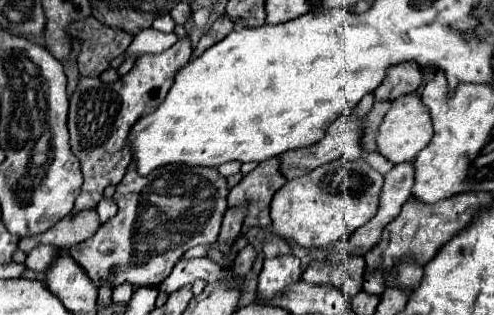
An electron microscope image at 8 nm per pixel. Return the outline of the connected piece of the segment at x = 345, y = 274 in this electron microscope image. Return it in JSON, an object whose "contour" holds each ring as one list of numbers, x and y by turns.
{"contour":[[350,257,346,265,320,265,310,263,308,271,302,277,306,283,312,285,332,285,338,287,346,299,352,299,362,289,364,281,364,259]]}

